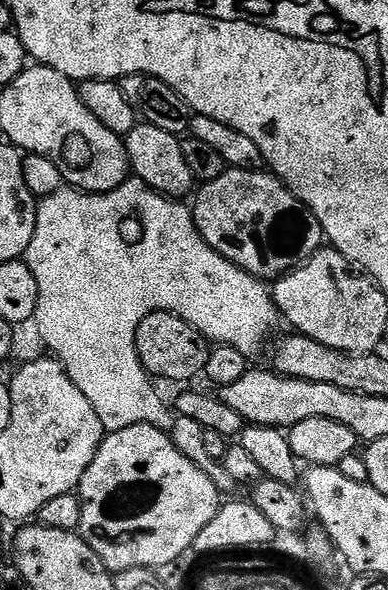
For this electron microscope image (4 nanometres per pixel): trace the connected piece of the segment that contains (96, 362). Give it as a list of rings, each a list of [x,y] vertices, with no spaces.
[[[127,179],[120,187],[107,193],[87,193],[73,187],[63,187],[38,201],[36,231],[32,235],[32,243],[28,243],[28,251],[24,258],[32,275],[36,275],[36,287],[38,288],[38,302],[36,303],[33,324],[38,325],[39,339],[51,349],[49,352],[66,368],[66,374],[72,379],[72,383],[76,383],[76,387],[80,387],[80,391],[84,391],[84,399],[88,399],[88,403],[92,403],[92,411],[96,411],[96,415],[100,415],[100,423],[106,433],[124,431],[124,427],[136,427],[137,425],[151,425],[157,429],[169,431],[174,425],[175,414],[171,410],[169,413],[168,410],[161,409],[158,405],[150,405],[149,383],[151,384],[151,382],[149,380],[146,380],[147,382],[122,381],[122,365],[135,360],[136,331],[142,320],[148,315],[163,311],[175,313],[177,317],[184,319],[189,325],[195,326],[207,342],[236,347],[236,351],[240,351],[247,359],[253,358],[253,353],[261,351],[262,344],[265,343],[266,336],[269,335],[270,328],[274,325],[276,306],[271,290],[267,286],[265,289],[262,286],[265,284],[259,278],[253,277],[251,273],[246,273],[217,253],[200,235],[194,222],[191,206],[182,204],[186,203],[168,198],[154,189],[149,189],[143,181],[137,179]]]

